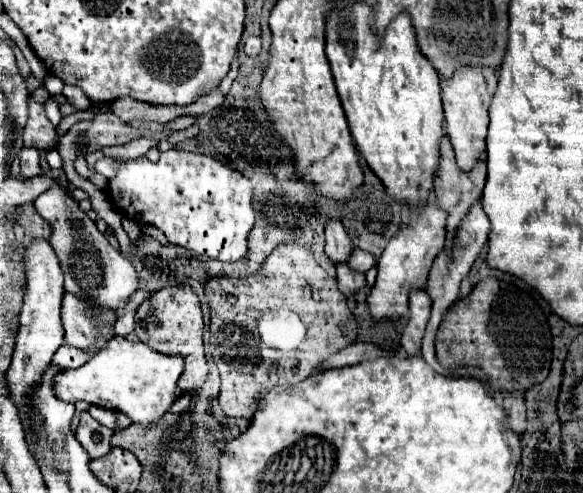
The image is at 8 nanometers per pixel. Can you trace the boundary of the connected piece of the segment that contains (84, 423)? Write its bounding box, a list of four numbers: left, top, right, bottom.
[76,412,114,458]

